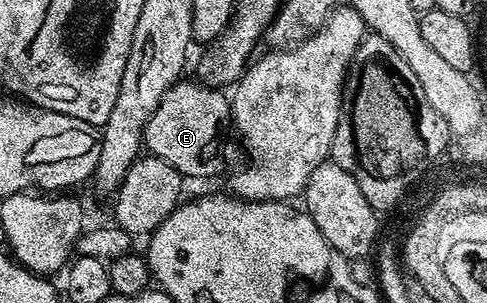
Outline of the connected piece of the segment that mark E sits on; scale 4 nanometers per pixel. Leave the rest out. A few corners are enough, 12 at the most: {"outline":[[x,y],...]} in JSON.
{"outline":[[175,83],[143,146],[184,177],[219,171],[222,90]]}

